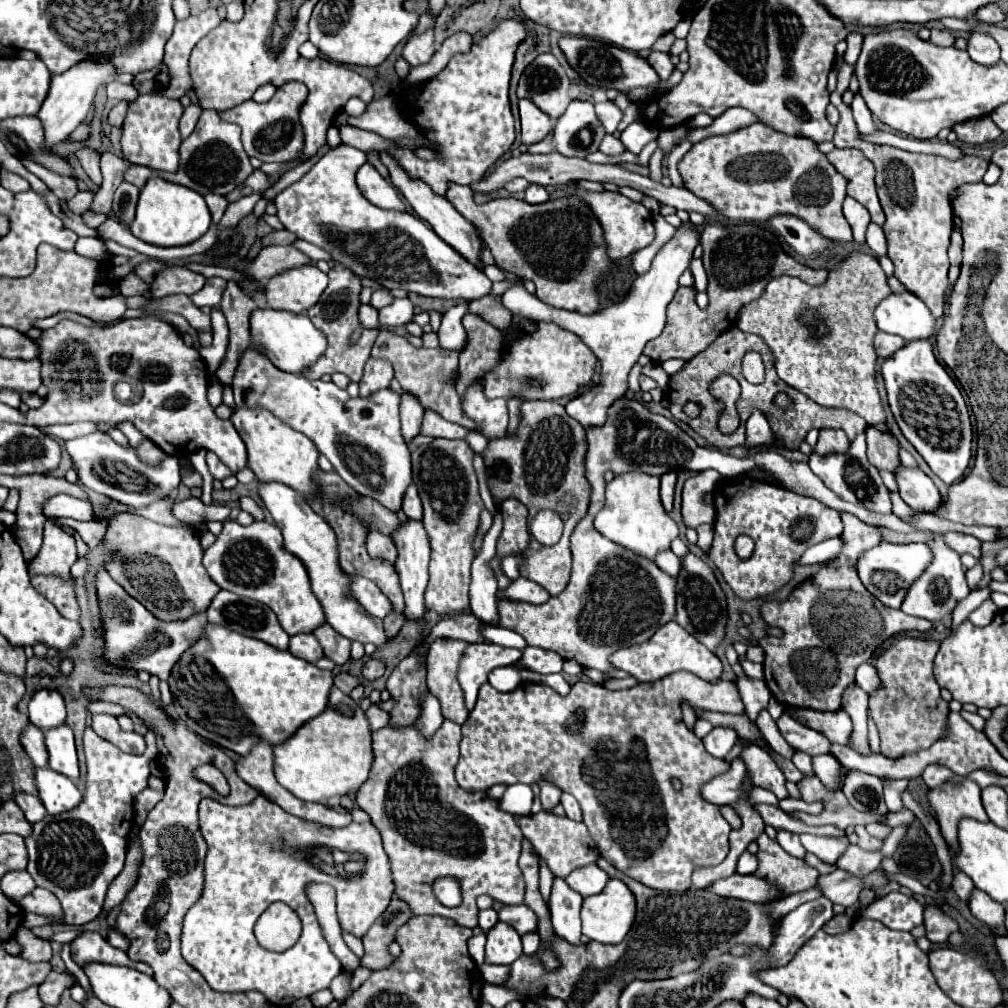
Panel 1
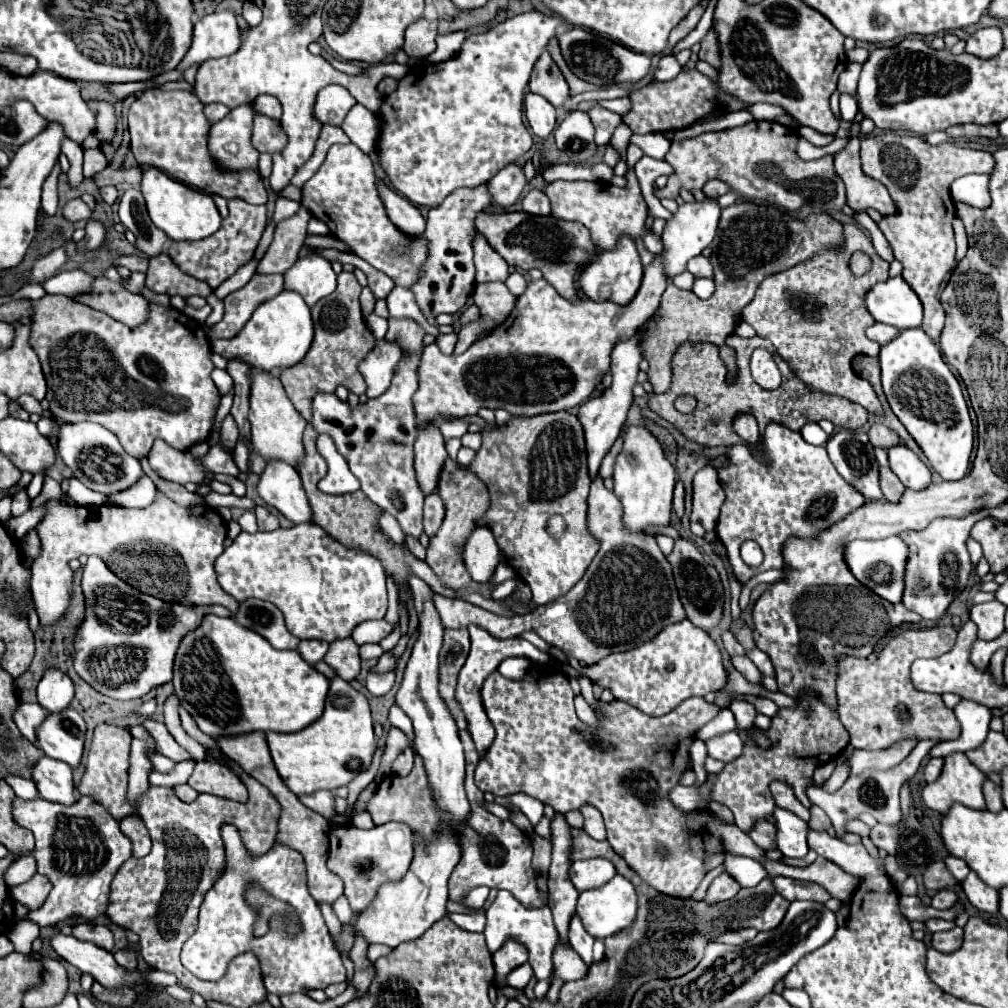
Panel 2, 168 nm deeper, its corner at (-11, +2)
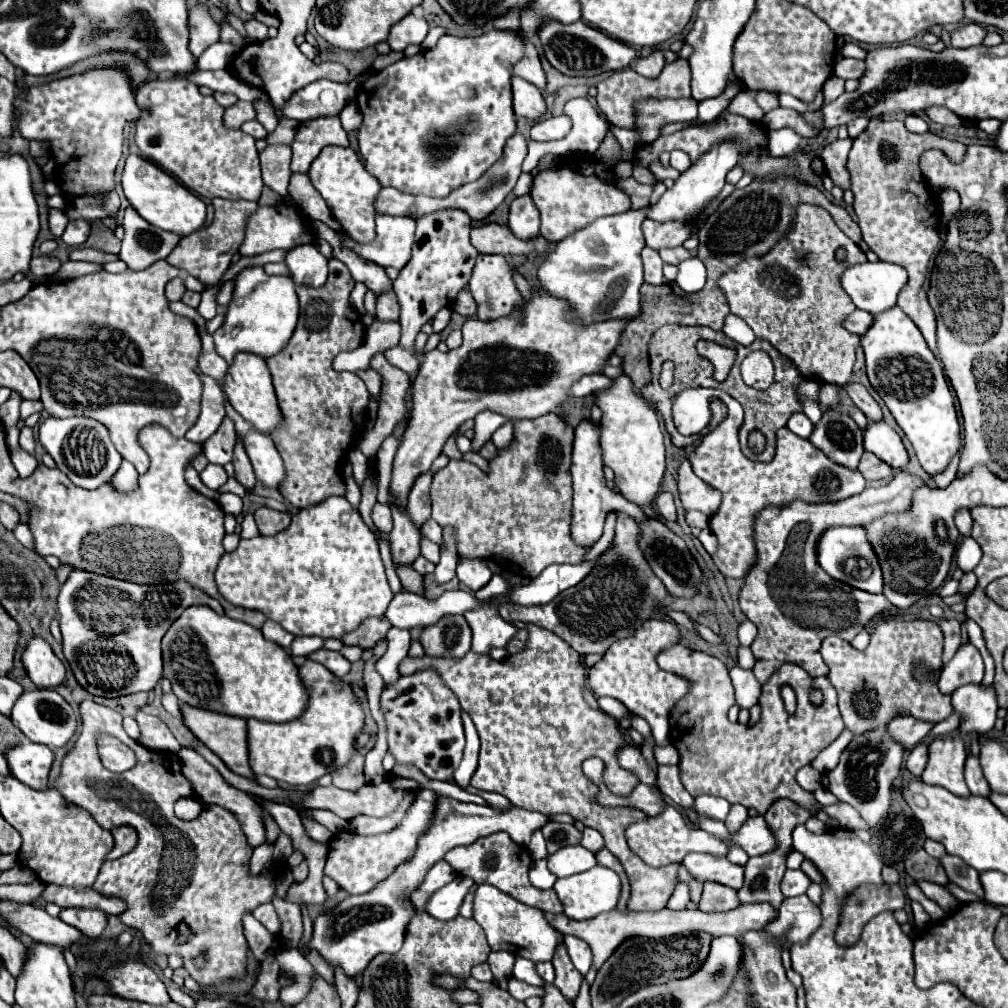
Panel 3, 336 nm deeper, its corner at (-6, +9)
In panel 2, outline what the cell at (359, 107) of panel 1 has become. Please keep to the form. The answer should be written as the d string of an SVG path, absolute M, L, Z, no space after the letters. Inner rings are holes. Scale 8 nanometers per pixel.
M357 104L349 114L347 118L343 120L341 128L347 132L349 140L359 146L363 152L371 152L375 150L375 144L377 144L377 138L379 138L379 130L377 130L377 122L375 122L375 116L361 104Z

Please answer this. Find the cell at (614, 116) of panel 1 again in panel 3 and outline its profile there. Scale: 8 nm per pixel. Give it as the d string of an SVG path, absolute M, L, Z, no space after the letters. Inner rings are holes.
M578 97L566 103L564 113L572 117L572 131L568 133L568 137L554 143L538 143L538 145L528 143L528 155L524 159L522 171L530 173L538 165L540 157L550 153L552 155L588 155L598 149L598 145L602 143L608 131L608 121L602 119L600 111L586 97Z

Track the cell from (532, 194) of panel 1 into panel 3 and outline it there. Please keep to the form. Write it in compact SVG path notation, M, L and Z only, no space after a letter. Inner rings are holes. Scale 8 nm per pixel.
M522 195L512 201L508 225L520 239L532 239L538 235L540 211L530 195Z

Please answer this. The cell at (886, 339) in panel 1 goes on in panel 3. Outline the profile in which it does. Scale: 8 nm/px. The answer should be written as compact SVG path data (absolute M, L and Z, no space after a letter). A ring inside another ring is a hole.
M856 309L852 315L846 317L844 321L844 327L850 331L850 333L858 333L858 335L864 335L874 323L874 315L872 313L866 313L866 311L860 311Z

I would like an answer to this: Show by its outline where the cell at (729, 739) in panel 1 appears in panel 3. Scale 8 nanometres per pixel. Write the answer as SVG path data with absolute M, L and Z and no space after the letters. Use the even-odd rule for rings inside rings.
M736 665L736 667L730 669L730 679L732 679L734 691L736 691L736 705L742 707L742 709L754 707L760 699L760 691L762 691L754 673L746 671L746 669L740 669Z

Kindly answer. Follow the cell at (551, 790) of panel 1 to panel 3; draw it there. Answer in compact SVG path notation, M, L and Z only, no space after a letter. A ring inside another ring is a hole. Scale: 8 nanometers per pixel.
M560 943L560 945L556 947L552 965L554 965L554 969L556 969L556 979L554 979L556 987L564 993L564 997L568 997L568 1001L572 1001L572 999L576 997L578 989L580 989L582 975L580 975L578 969L572 965L564 943Z

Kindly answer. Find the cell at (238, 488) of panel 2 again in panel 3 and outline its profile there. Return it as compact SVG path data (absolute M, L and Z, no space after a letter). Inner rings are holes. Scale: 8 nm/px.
M222 493L220 495L220 507L226 511L226 513L234 513L234 515L240 515L240 511L242 511L242 499L238 497L238 495L234 495L234 493Z

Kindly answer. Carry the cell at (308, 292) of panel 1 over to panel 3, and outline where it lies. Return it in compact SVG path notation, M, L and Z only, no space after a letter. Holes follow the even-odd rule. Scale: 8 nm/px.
M298 245L294 247L284 261L290 269L290 277L296 285L304 287L322 287L328 279L328 261L316 249L316 245Z

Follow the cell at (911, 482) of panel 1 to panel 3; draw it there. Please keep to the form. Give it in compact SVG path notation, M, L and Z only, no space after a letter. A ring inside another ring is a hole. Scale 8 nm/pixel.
M884 421L868 423L868 427L864 431L864 447L866 447L866 451L878 455L892 469L902 469L910 461L900 435Z

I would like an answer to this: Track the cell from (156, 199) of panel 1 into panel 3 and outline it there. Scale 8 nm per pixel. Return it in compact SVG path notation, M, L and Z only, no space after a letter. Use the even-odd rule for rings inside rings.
M128 155L122 171L122 187L130 205L136 207L136 211L154 227L178 235L188 235L198 231L206 223L206 203L190 189L180 185L172 175L168 175L166 171L162 171L160 167L138 155Z

